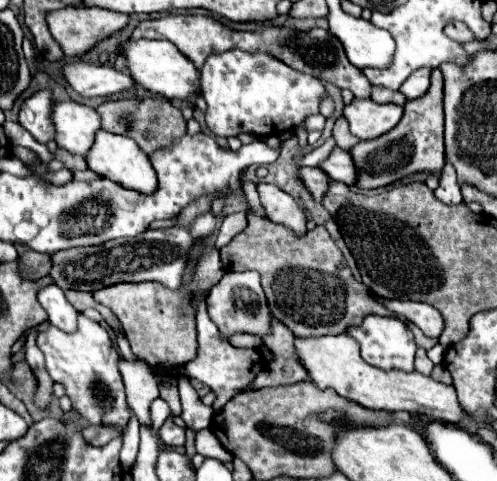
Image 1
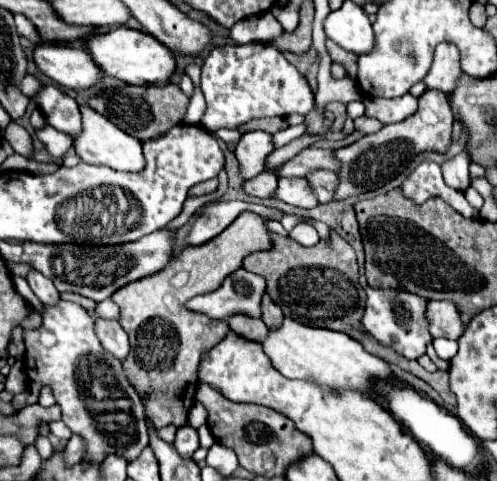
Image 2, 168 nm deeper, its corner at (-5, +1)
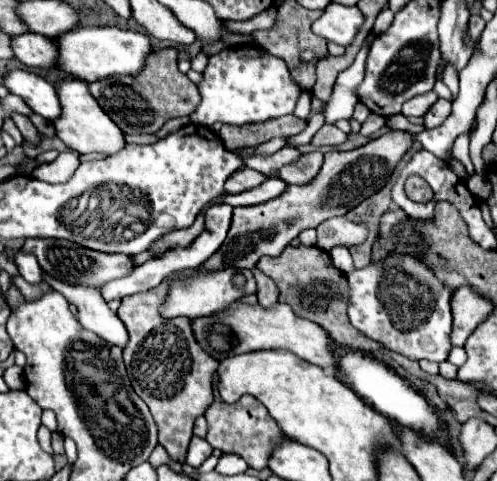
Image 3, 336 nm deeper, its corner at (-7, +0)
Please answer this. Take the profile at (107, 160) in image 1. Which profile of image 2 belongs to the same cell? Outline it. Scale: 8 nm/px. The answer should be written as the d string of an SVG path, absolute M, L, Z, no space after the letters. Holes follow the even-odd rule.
M79 105L81 109L81 121L83 121L83 129L79 135L73 137L73 149L75 153L91 165L107 165L111 169L117 171L141 171L145 167L145 159L143 159L143 151L141 151L141 141L133 139L131 135L127 135L125 131L121 131L119 127L115 127L113 123L109 123L109 119L105 119L101 113L93 111L89 105Z

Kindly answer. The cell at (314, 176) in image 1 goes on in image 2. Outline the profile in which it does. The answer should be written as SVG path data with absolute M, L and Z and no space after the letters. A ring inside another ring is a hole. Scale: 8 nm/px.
M285 177L279 179L277 191L271 195L271 199L279 199L283 203L303 207L303 209L313 209L319 205L317 197L309 189L307 181L303 177Z

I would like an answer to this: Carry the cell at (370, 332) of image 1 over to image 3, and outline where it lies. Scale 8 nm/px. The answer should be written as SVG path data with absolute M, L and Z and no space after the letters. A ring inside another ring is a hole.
M401 208L389 210L381 216L379 224L379 244L389 252L383 264L369 264L363 270L347 274L349 280L349 320L371 340L385 344L385 348L395 350L411 360L431 360L443 362L451 350L451 290L443 288L423 264L419 264L419 250L409 248L417 244L419 238L411 230L403 230L393 242L393 228L403 224L407 214Z

